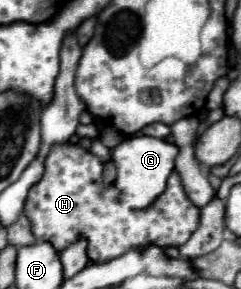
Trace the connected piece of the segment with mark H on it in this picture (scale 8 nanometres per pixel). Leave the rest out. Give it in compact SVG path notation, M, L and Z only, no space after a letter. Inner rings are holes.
M78 143L54 145L44 161L42 179L28 191L24 215L30 219L30 229L36 241L48 241L56 251L84 239L88 243L88 259L112 261L128 249L140 245L160 245L160 249L180 247L200 225L200 209L188 199L178 171L168 177L168 189L148 209L128 209L120 201L120 191L114 183L104 185L104 163L92 151Z

